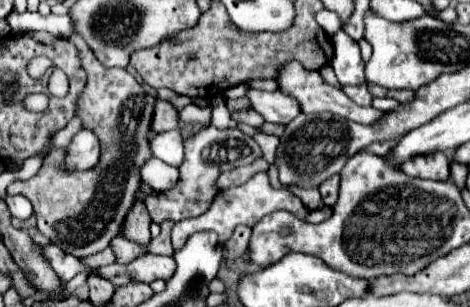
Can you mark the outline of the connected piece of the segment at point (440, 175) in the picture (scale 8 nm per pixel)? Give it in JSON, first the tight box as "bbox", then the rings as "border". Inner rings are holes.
{"bbox":[401,153,449,181],"border":[[[433,153],[433,155],[419,155],[403,163],[401,171],[413,177],[421,179],[433,179],[433,181],[447,181],[449,179],[449,159],[445,153]]]}

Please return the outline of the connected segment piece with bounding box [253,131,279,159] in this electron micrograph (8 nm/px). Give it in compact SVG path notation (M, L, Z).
M257 131L257 133L253 135L253 139L255 139L255 141L259 143L259 147L263 149L263 157L265 157L265 159L273 159L279 139L277 139L275 135L269 135L269 133L263 133L263 131Z

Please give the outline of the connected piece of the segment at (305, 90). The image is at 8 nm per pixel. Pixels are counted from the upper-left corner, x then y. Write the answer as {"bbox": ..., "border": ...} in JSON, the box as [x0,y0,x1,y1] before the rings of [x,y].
{"bbox":[275,61,381,123],"border":[[[297,61],[285,63],[285,65],[281,67],[281,71],[277,71],[275,81],[279,83],[279,91],[283,91],[285,95],[291,95],[291,97],[295,97],[295,99],[299,101],[303,113],[323,113],[323,111],[327,111],[327,113],[341,115],[341,117],[345,117],[345,119],[349,119],[349,121],[355,121],[355,123],[373,123],[373,119],[377,119],[377,117],[381,115],[381,111],[377,111],[377,109],[373,109],[373,107],[359,107],[359,105],[355,105],[341,89],[329,87],[329,85],[321,79],[319,71],[309,71],[309,69],[305,69],[305,67],[303,67],[301,63],[297,63]]]}

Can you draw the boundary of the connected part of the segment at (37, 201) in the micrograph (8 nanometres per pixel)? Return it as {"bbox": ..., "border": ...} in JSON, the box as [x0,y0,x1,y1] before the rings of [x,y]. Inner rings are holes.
{"bbox":[7,35,155,257],"border":[[[79,35],[67,39],[77,47],[81,65],[87,73],[87,85],[81,93],[77,115],[83,119],[83,127],[99,137],[103,155],[91,171],[67,171],[65,163],[61,163],[67,151],[63,147],[54,148],[33,179],[11,183],[7,193],[25,195],[31,201],[37,227],[51,243],[75,257],[89,257],[103,251],[119,233],[125,211],[129,211],[141,187],[141,167],[153,157],[149,149],[149,131],[155,97],[145,93],[143,85],[125,69],[105,69]]]}

